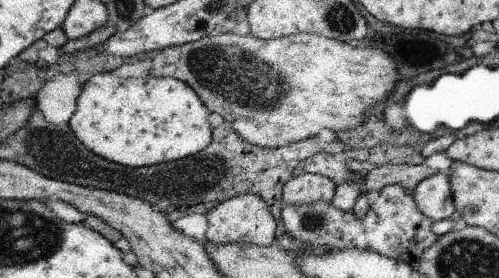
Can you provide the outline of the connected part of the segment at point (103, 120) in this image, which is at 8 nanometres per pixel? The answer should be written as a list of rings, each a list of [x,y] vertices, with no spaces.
[[[110,74],[92,76],[76,98],[76,112],[68,120],[74,136],[94,154],[108,162],[116,162],[128,168],[144,168],[156,164],[176,162],[202,152],[212,140],[212,128],[208,122],[210,110],[204,106],[200,96],[176,78],[126,78],[114,80]]]

